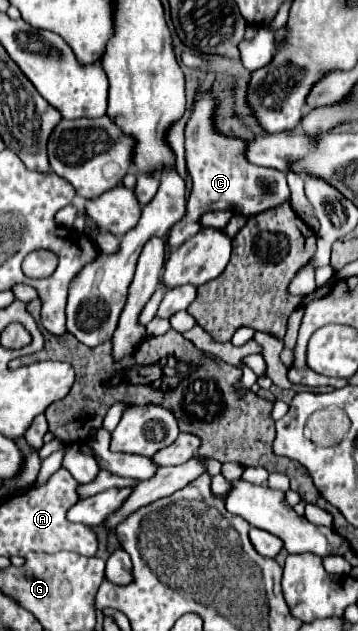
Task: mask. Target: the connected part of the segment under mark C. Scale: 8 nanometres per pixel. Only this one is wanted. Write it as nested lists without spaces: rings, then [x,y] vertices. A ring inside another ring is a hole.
[[[201,95],[195,103],[195,109],[185,129],[185,159],[191,177],[191,193],[187,201],[187,215],[169,231],[167,245],[171,249],[177,249],[185,239],[193,237],[201,229],[197,219],[207,211],[231,209],[235,215],[255,217],[267,209],[291,203],[285,173],[279,173],[279,169],[251,165],[243,157],[245,143],[215,133],[211,129],[211,115],[213,115],[213,101],[209,95]]]

